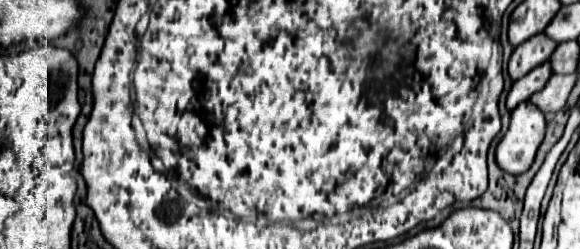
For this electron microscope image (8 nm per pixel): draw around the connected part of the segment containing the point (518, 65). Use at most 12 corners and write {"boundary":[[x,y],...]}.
{"boundary":[[546,34],[520,44],[508,62],[512,80],[544,64],[558,44]]}

